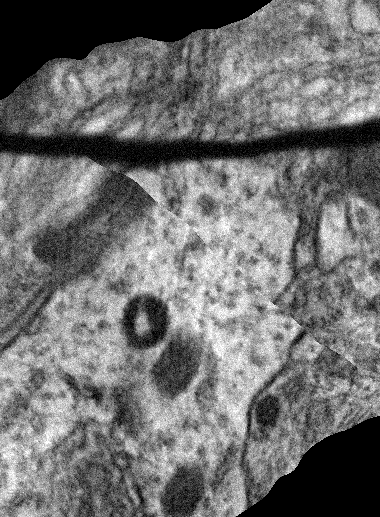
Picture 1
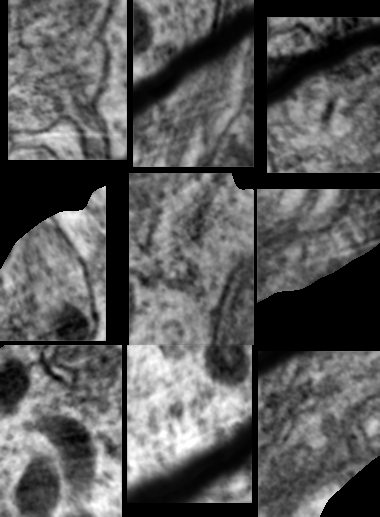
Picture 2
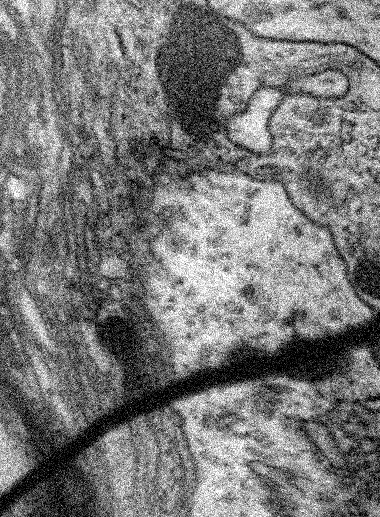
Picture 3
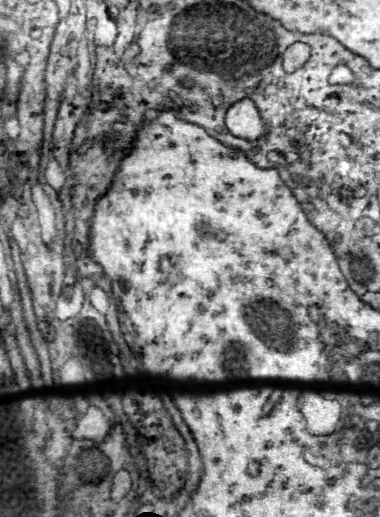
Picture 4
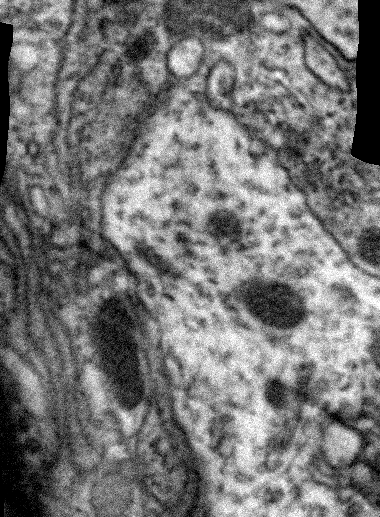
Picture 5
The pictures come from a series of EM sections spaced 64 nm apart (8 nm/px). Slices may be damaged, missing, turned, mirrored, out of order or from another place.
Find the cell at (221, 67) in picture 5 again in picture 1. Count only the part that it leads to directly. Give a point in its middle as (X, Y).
(335, 237)

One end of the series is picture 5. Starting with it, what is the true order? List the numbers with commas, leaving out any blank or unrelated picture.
5, 4, 1, 2, 3

